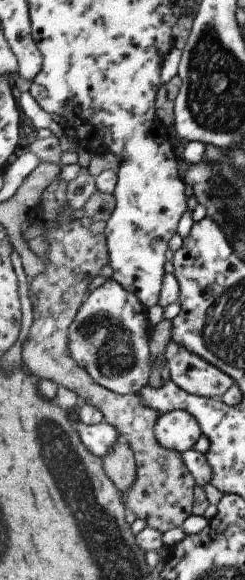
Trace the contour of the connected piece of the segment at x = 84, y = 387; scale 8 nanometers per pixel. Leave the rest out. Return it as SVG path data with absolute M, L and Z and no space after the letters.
M56 179L44 191L43 200L40 202L44 228L49 231L42 236L49 243L46 250L48 259L44 259L45 271L33 278L29 284L34 319L29 338L22 349L23 366L38 378L54 380L60 386L70 388L84 399L85 404L98 408L104 414L105 422L117 427L122 438L130 443L136 460L136 480L128 490L121 492L121 499L128 511L147 522L146 527L158 529L164 534L180 528L192 516L197 482L186 466L182 454L168 450L158 442L154 428L161 416L159 412L146 406L138 393L121 395L104 388L72 358L70 328L80 307L86 302L86 296L89 296L88 286L100 274L100 270L109 264L109 248L104 232L90 234L88 229L82 227L79 219L56 224L58 208L70 206L67 188L66 180Z

